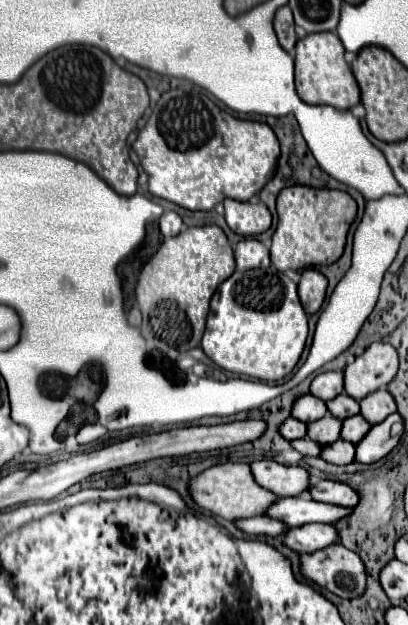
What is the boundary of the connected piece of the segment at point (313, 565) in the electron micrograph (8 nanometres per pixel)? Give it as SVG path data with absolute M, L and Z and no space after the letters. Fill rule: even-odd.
M330 544L312 554L300 554L300 572L314 584L340 598L356 598L364 592L364 564L356 552L342 544Z

